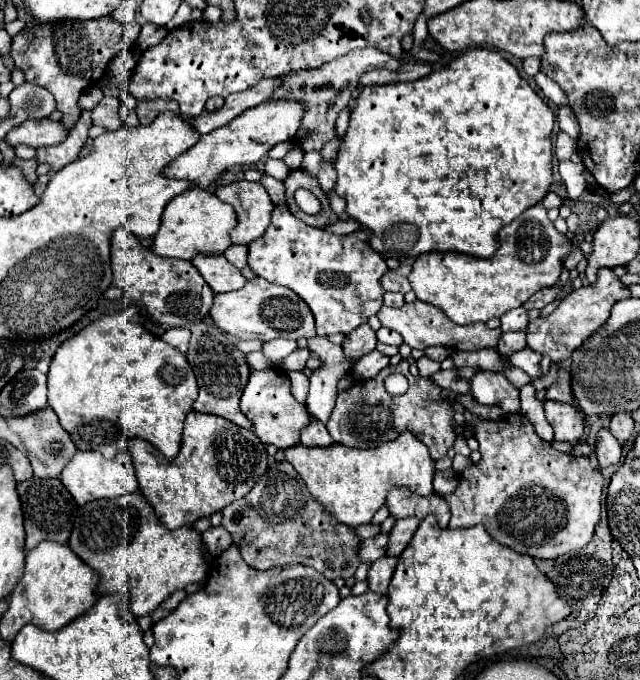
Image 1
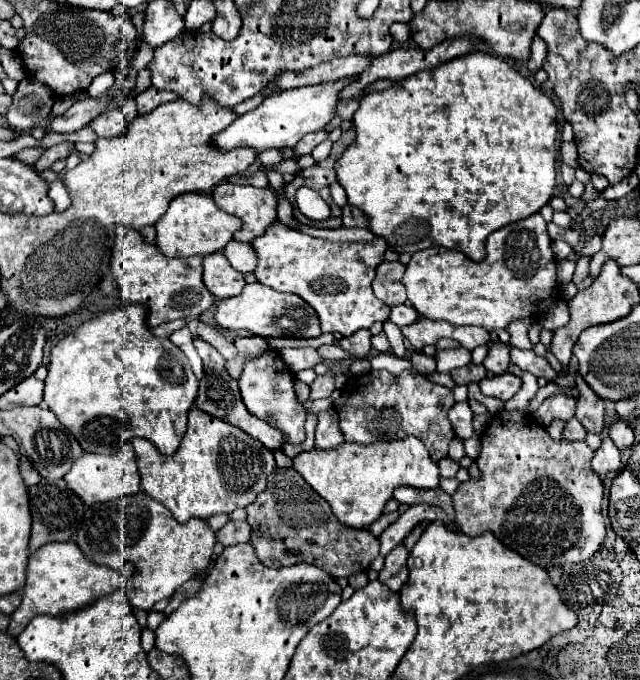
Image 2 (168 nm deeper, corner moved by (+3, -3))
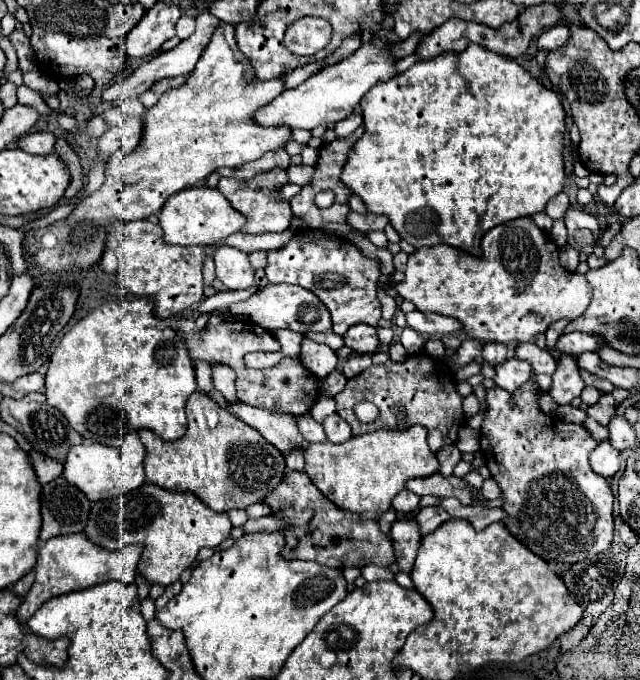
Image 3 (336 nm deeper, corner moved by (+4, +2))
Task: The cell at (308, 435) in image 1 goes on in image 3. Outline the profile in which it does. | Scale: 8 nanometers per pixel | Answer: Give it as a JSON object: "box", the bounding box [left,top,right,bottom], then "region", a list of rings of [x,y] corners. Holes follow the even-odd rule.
{"box":[323,414,351,444],"region":[[[337,414],[327,416],[325,422],[323,422],[323,428],[325,428],[325,432],[327,432],[327,440],[331,440],[331,442],[335,442],[335,444],[347,442],[347,440],[351,438],[351,428],[349,428],[349,424],[347,424],[343,418],[339,418]]]}

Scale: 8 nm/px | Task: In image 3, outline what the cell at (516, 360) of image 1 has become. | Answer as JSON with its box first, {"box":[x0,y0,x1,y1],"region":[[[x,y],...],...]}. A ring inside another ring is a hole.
{"box":[515,344,557,374],"region":[[[519,344],[515,348],[519,360],[527,360],[533,366],[535,374],[553,374],[557,368],[555,358],[549,354],[549,350],[541,350],[537,344]]]}

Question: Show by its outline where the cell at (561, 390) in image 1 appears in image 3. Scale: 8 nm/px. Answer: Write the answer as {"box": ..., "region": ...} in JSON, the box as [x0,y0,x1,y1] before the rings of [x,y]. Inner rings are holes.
{"box":[587,394,615,426],"region":[[[603,394],[597,404],[587,408],[587,416],[595,418],[601,426],[607,426],[609,420],[613,418],[613,414],[615,414],[615,400],[611,394]]]}

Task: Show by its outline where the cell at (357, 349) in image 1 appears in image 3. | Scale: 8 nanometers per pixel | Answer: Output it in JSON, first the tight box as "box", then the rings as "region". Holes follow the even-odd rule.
{"box":[343,324,379,354],"region":[[[355,324],[351,326],[345,334],[343,334],[343,342],[345,346],[349,346],[355,352],[361,354],[373,354],[379,348],[379,338],[377,338],[377,330],[367,326],[367,324]]]}

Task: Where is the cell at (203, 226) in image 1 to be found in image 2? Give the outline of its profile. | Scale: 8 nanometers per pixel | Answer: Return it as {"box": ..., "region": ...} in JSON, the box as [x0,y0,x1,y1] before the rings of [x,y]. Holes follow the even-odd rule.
{"box":[156,193,242,257],"region":[[[182,193],[172,199],[168,211],[158,219],[156,227],[156,247],[166,257],[194,257],[194,255],[210,255],[222,251],[232,235],[242,227],[236,215],[228,215],[222,211],[210,193]]]}

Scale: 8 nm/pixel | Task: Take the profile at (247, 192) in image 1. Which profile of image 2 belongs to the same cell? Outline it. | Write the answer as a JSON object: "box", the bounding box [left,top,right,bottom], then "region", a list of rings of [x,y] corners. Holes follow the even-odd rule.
{"box":[212,181,278,243],"region":[[[224,181],[214,187],[212,197],[220,209],[240,217],[242,229],[236,231],[234,241],[250,243],[252,239],[260,237],[268,225],[276,221],[278,201],[274,191],[270,189],[242,187]]]}

